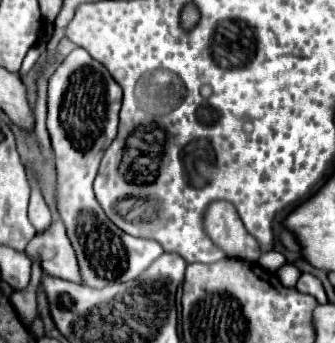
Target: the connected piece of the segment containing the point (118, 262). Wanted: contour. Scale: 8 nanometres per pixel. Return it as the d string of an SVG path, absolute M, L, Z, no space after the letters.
M82 48L70 52L48 82L46 126L56 156L56 206L76 252L82 284L90 288L104 288L112 282L134 280L164 252L156 240L134 238L122 232L106 218L104 210L94 198L92 182L104 150L116 138L120 104L122 88L116 84L110 72Z

